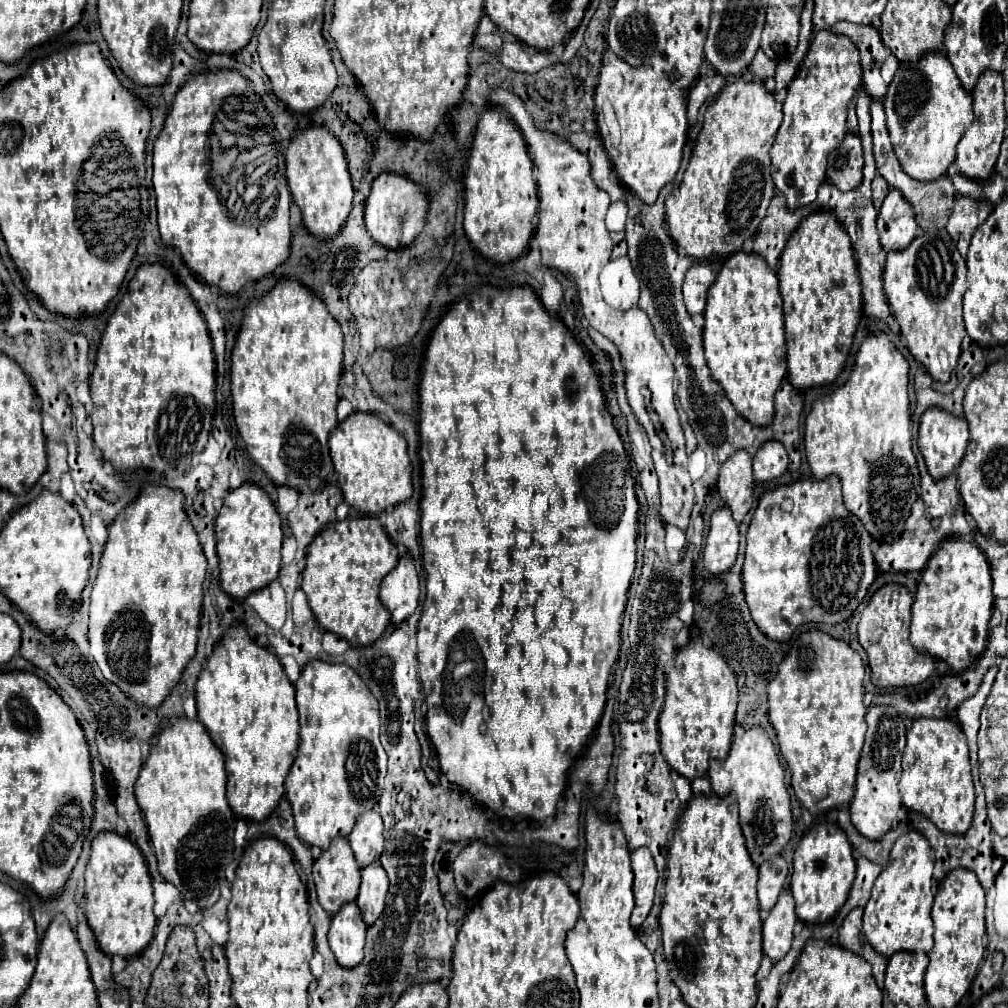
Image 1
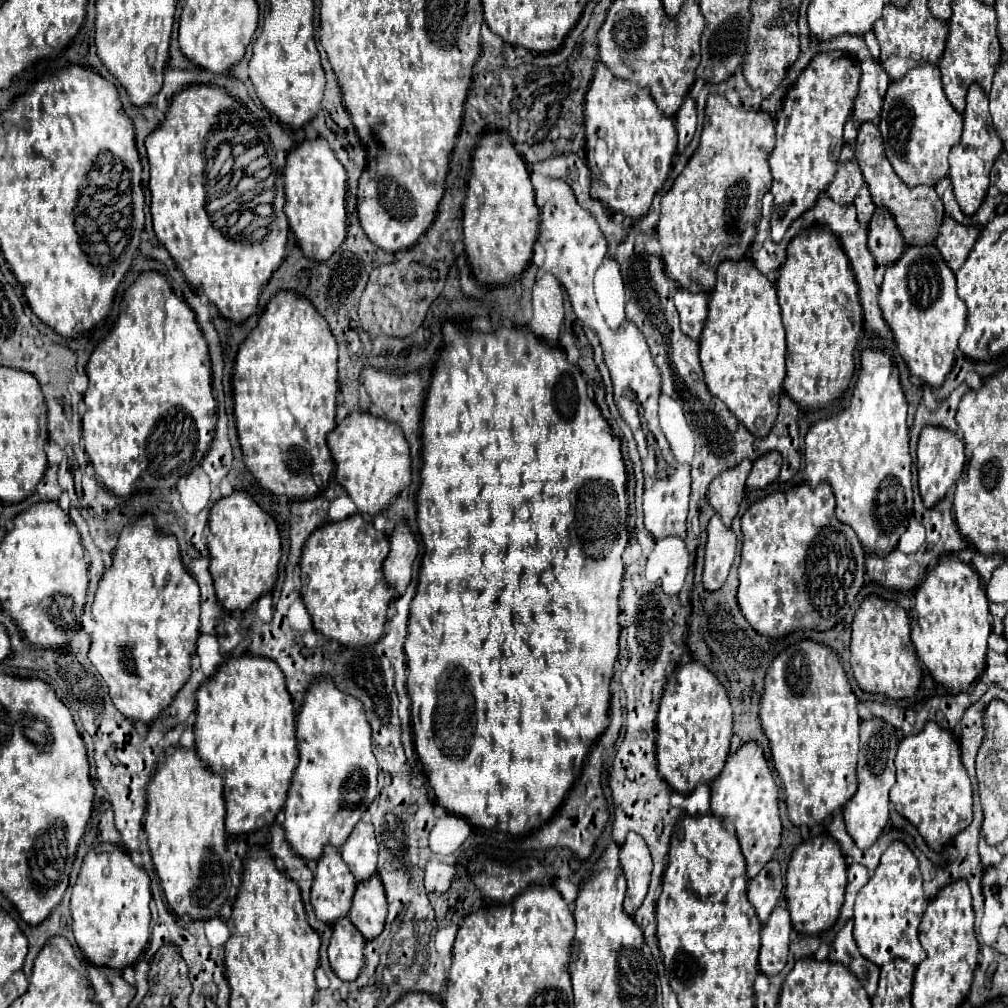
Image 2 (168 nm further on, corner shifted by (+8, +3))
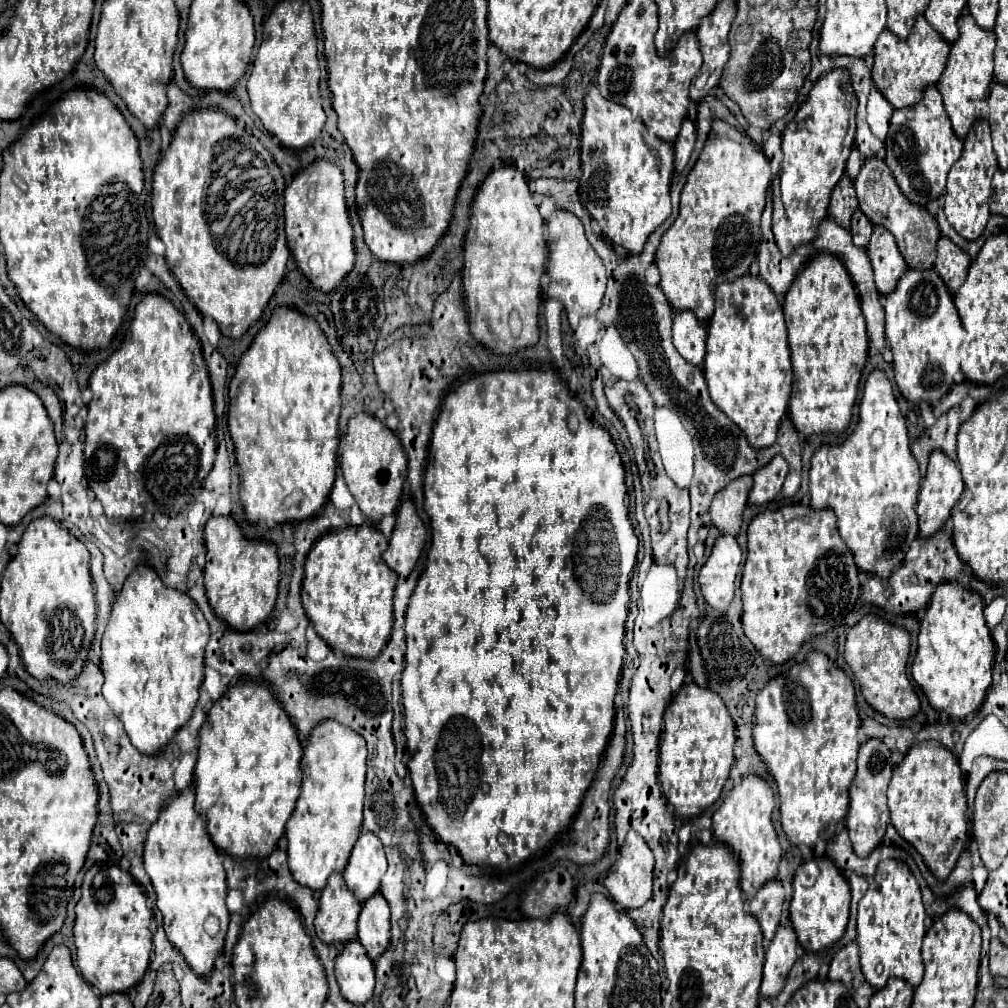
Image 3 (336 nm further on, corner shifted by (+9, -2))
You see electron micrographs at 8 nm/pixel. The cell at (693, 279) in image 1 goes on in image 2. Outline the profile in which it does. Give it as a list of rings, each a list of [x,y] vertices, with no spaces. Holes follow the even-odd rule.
[[[679,289],[673,297],[675,309],[679,311],[681,319],[681,331],[693,339],[699,341],[705,319],[707,319],[707,295],[705,293],[689,293],[685,289]]]

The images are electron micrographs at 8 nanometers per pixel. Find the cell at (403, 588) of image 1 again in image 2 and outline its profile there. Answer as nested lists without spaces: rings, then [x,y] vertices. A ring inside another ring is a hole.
[[[407,523],[395,525],[395,529],[389,535],[389,543],[391,543],[391,551],[389,557],[385,559],[383,571],[389,587],[401,595],[411,581],[411,569],[419,553],[419,545]]]

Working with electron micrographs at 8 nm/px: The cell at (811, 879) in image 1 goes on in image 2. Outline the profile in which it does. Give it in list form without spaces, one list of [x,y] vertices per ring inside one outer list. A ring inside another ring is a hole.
[[[819,835],[801,843],[789,859],[787,889],[785,889],[787,907],[795,931],[803,935],[817,935],[821,931],[829,931],[839,919],[839,911],[845,901],[845,887],[847,887],[847,863],[837,841],[833,843],[829,835]]]

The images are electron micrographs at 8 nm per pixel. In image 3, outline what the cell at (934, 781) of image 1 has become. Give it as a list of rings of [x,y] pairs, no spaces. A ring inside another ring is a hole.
[[[936,740],[914,744],[894,768],[888,788],[888,808],[898,834],[922,854],[936,878],[946,880],[960,852],[968,846],[968,800],[964,774],[956,756]]]

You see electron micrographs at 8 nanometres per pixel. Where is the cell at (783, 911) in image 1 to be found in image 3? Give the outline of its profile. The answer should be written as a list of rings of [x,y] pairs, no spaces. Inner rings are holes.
[[[790,924],[778,926],[764,956],[764,974],[762,974],[762,990],[760,990],[764,998],[774,998],[784,988],[784,980],[798,958],[796,946],[798,940],[792,926]]]

